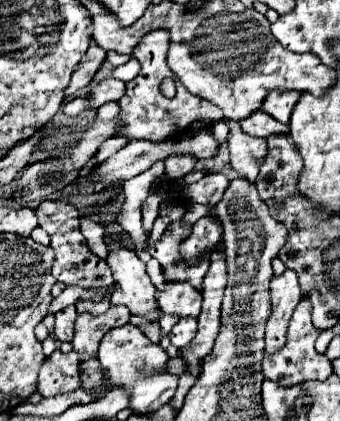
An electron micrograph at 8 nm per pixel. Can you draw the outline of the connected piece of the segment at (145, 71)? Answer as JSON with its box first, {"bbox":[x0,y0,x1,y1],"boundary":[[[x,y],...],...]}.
{"bbox":[118,31,222,141],"boundary":[[[152,31],[148,33],[134,49],[134,57],[140,61],[142,69],[138,73],[138,77],[134,77],[132,81],[126,83],[126,93],[122,95],[120,103],[120,121],[122,121],[122,129],[118,131],[120,135],[126,135],[130,139],[148,139],[148,141],[164,141],[170,137],[178,137],[182,135],[196,119],[222,119],[222,111],[212,105],[210,101],[192,95],[190,91],[186,91],[186,87],[182,83],[176,81],[176,95],[172,99],[164,97],[160,91],[160,83],[166,77],[174,77],[172,71],[166,65],[166,51],[168,51],[168,33],[166,31]]]}

